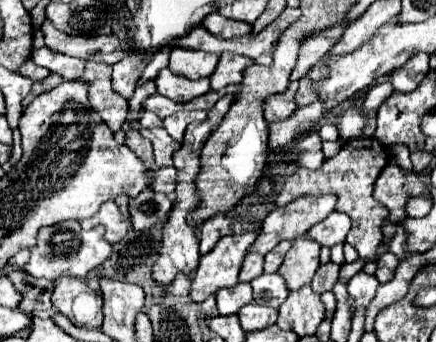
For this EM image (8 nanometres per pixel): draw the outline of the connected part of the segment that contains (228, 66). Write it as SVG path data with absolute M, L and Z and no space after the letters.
M224 52L220 56L220 62L214 70L214 74L210 76L210 86L214 92L230 86L230 84L240 84L242 82L242 74L244 74L244 68L252 66L254 60L246 58L246 56L240 56L240 54L230 54L230 52Z

